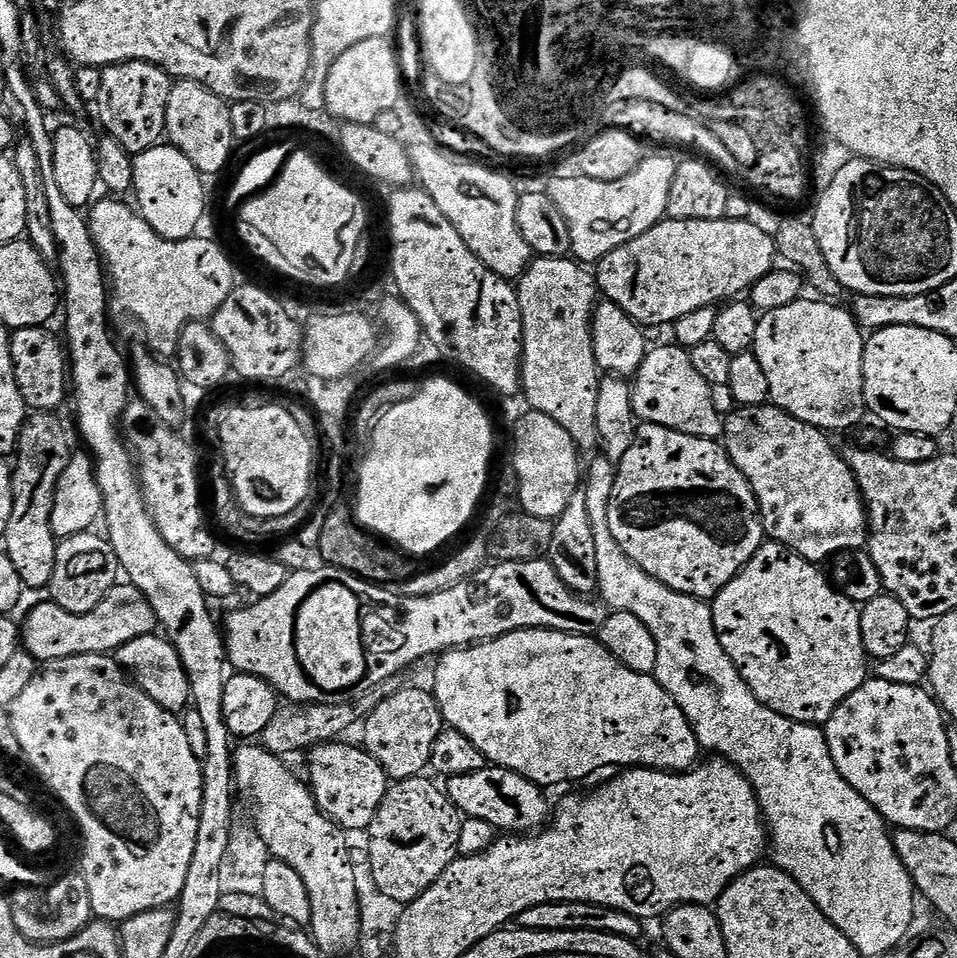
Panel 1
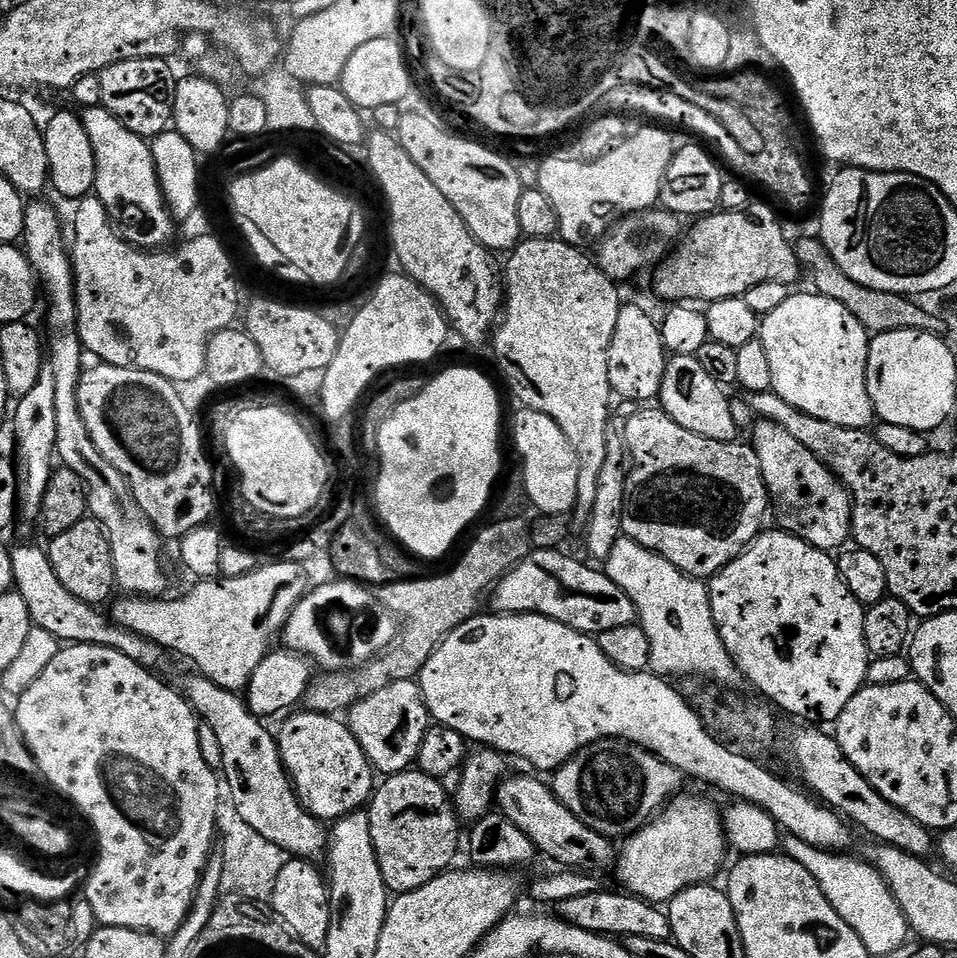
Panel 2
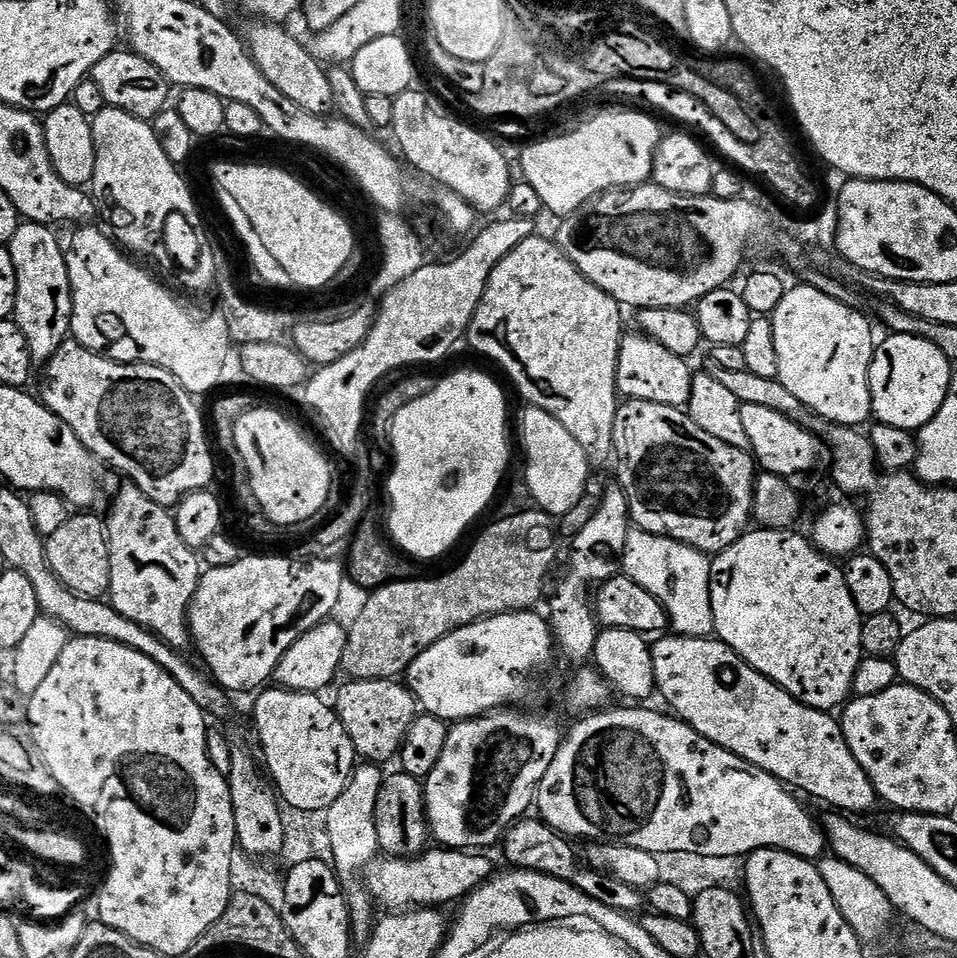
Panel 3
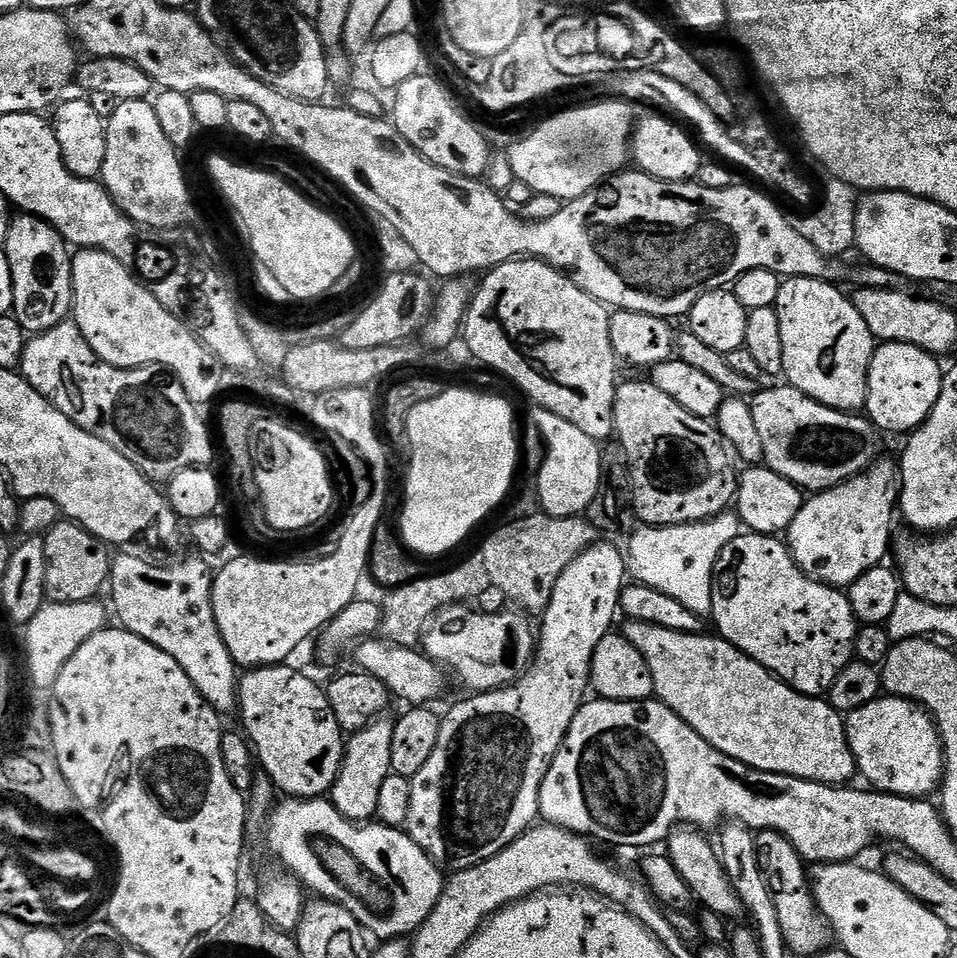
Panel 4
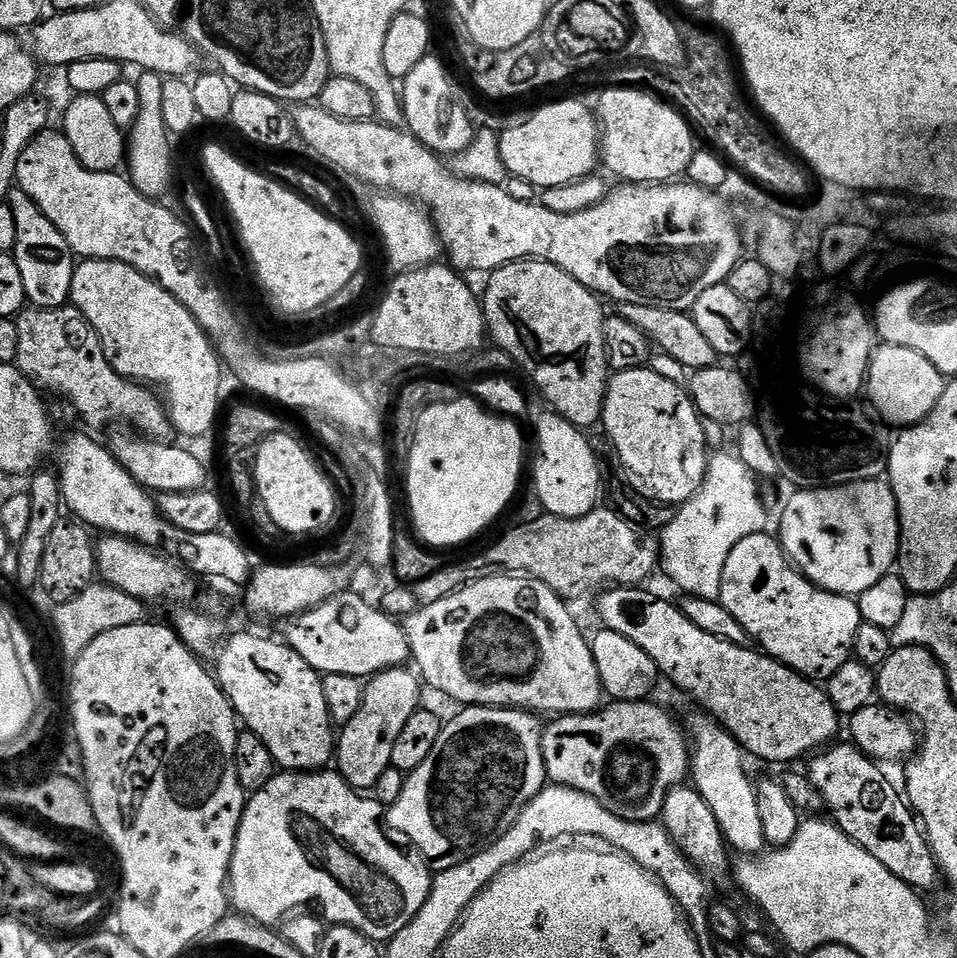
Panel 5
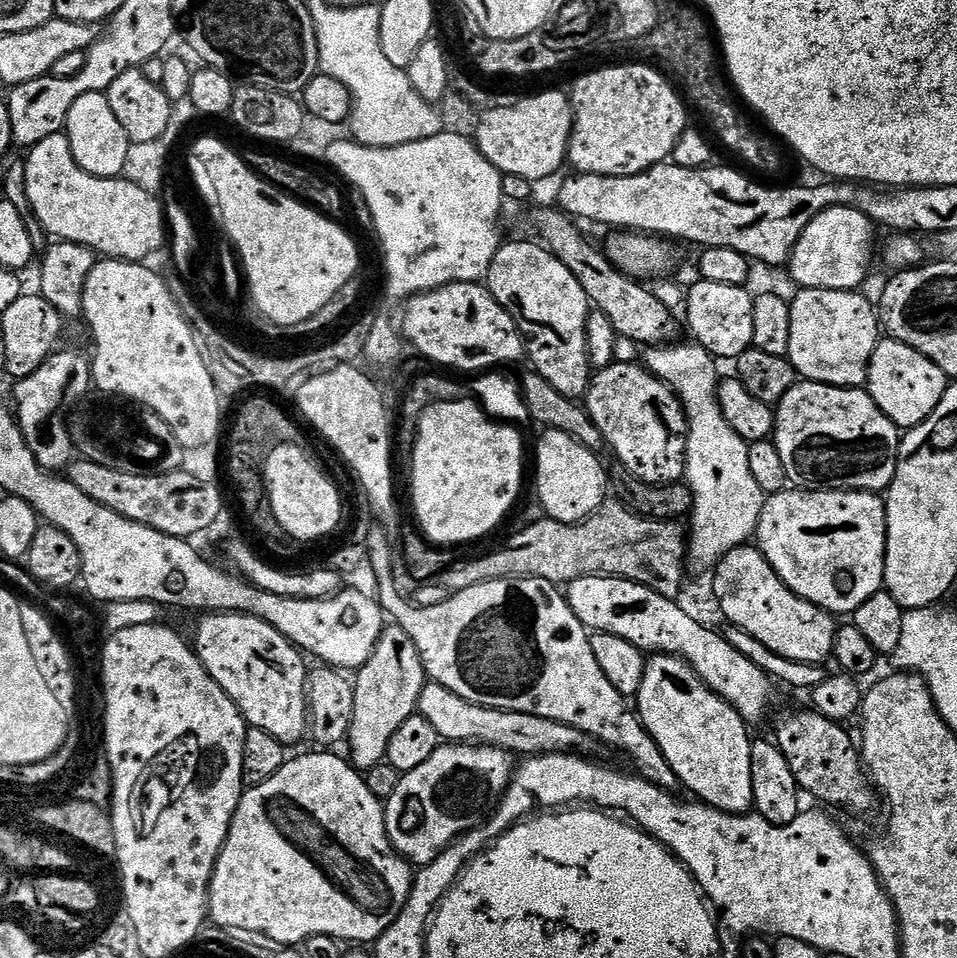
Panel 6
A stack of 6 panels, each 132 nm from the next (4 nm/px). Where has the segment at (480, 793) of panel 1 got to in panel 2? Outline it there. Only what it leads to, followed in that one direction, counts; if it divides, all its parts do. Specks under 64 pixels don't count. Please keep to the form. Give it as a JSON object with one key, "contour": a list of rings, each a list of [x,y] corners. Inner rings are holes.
{"contour":[[[509,775],[500,781],[494,792],[494,804],[498,812],[518,826],[530,838],[537,851],[549,856],[556,866],[582,873],[596,874],[599,868],[615,869],[618,859],[618,844],[611,836],[603,836],[586,826],[565,804],[556,797],[547,783],[535,775]]]}

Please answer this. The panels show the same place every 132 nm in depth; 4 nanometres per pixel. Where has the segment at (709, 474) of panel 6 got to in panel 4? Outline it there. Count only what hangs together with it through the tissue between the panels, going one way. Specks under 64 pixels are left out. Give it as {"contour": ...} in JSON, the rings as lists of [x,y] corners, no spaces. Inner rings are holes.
{"contour":[[[729,510],[713,520],[699,520],[696,524],[675,524],[665,528],[640,526],[637,529],[626,547],[626,568],[631,579],[662,594],[670,594],[670,598],[682,602],[686,610],[701,618],[711,617],[714,566],[725,546],[742,535],[737,513]]]}

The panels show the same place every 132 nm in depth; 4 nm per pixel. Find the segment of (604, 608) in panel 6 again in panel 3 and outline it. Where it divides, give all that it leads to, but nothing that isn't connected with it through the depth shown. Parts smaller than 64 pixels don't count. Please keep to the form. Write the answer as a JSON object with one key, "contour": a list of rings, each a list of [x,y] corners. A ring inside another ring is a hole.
{"contour":[[[664,634],[657,640],[660,641],[652,644],[656,692],[673,708],[669,709],[677,717],[698,734],[738,754],[738,758],[766,770],[772,776],[777,776],[785,786],[797,793],[805,797],[813,796],[814,799],[829,804],[832,807],[829,809],[852,814],[848,812],[868,812],[878,804],[874,786],[866,770],[858,766],[858,758],[854,758],[844,737],[841,721],[837,717],[835,720],[832,712],[823,712],[798,702],[798,698],[782,690],[782,686],[758,674],[758,670],[749,666],[737,652],[730,650],[730,646],[723,644],[719,638]]]}

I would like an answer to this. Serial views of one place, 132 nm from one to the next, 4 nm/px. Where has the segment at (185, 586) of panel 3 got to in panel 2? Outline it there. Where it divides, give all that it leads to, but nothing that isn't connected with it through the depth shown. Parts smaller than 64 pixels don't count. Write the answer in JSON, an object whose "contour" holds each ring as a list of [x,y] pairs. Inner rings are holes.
{"contour":[[[44,198],[29,199],[24,205],[22,251],[32,263],[32,270],[42,283],[43,295],[44,292],[48,295],[46,350],[49,367],[54,370],[54,406],[58,409],[56,452],[63,467],[80,476],[82,487],[87,493],[87,511],[91,519],[98,521],[104,528],[112,555],[116,588],[129,596],[160,598],[167,593],[164,591],[168,588],[162,537],[146,518],[142,506],[138,506],[124,475],[113,464],[106,462],[106,458],[102,458],[82,418],[78,386],[86,371],[86,349],[78,326],[76,276],[72,273],[72,257],[66,243],[65,225],[63,228],[59,214],[46,201],[40,199]]]}

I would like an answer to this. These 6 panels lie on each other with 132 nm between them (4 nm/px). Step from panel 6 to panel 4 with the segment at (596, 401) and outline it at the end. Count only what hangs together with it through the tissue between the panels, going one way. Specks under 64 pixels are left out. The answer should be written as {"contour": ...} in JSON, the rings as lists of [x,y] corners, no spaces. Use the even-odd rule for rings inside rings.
{"contour":[[[628,380],[625,384],[623,381],[617,387],[614,398],[614,436],[617,441],[620,439],[624,456],[628,459],[628,476],[632,479],[632,508],[640,519],[639,523],[657,528],[696,524],[699,520],[713,520],[720,513],[729,511],[736,499],[738,472],[732,469],[733,457],[715,423],[703,416],[690,414],[678,406],[670,394],[662,394],[656,384],[644,380]]]}

